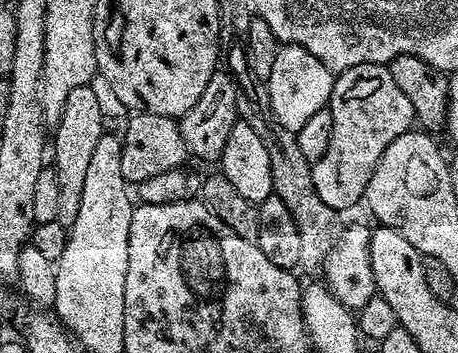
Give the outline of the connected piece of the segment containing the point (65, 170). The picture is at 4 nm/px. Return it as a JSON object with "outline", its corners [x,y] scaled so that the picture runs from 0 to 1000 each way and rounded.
{"outline":[[[201,238],[164,246],[164,258],[146,269],[146,292],[138,292],[133,331],[111,377],[111,473],[129,507],[129,609],[122,626],[144,643],[159,637],[164,609],[172,609],[190,470],[199,465],[199,439],[225,374],[221,351],[229,343],[229,320],[221,312],[221,275],[203,249]]]}

